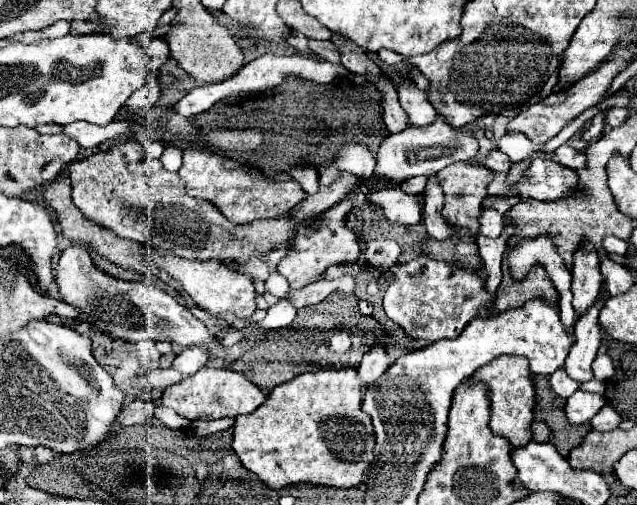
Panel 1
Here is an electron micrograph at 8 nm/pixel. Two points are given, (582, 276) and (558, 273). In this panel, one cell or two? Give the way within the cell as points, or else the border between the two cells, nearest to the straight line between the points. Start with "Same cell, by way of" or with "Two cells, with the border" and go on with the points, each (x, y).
Two cells, with the border (572, 270), (572, 304), (577, 317)

